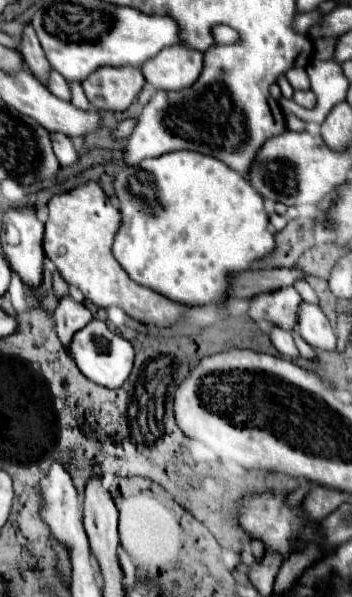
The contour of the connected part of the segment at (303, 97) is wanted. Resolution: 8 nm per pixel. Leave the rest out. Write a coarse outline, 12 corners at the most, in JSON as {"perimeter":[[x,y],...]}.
{"perimeter":[[310,90],[294,92],[294,102],[302,108],[314,108],[316,96]]}

